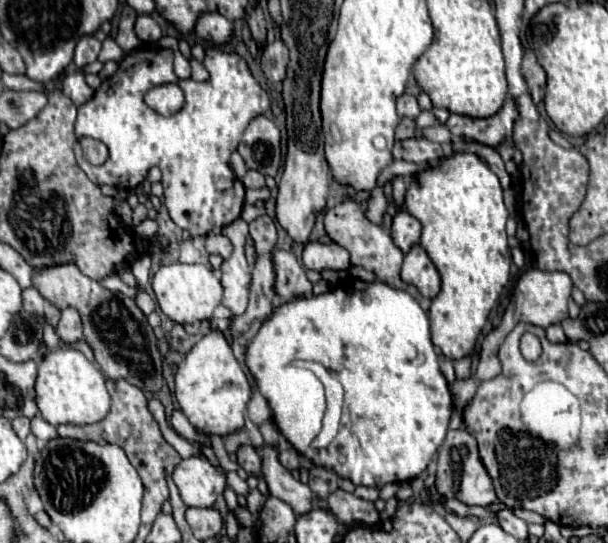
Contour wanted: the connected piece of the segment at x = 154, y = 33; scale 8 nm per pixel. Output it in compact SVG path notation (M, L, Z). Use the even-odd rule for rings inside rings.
M139 16L135 22L135 34L141 42L157 42L161 38L161 28L151 16Z

